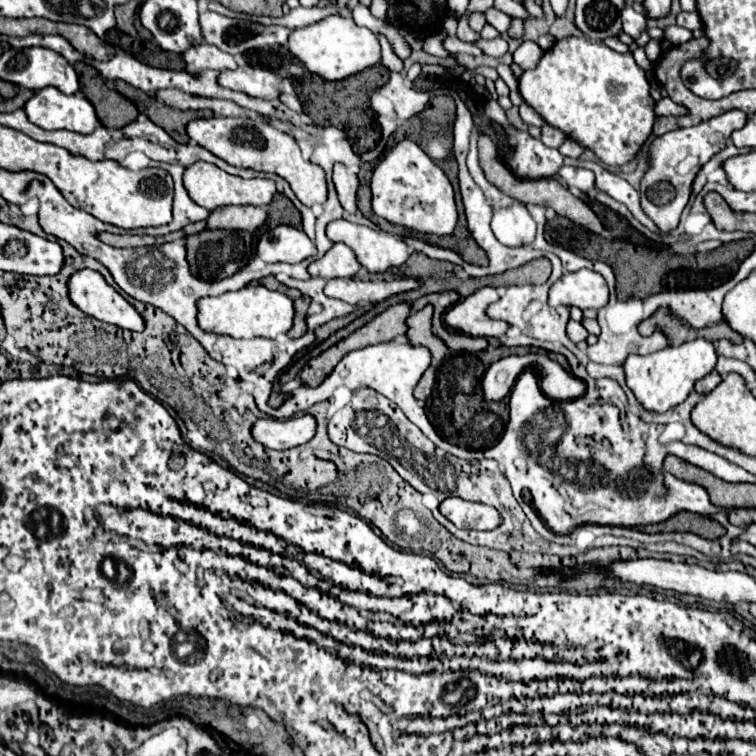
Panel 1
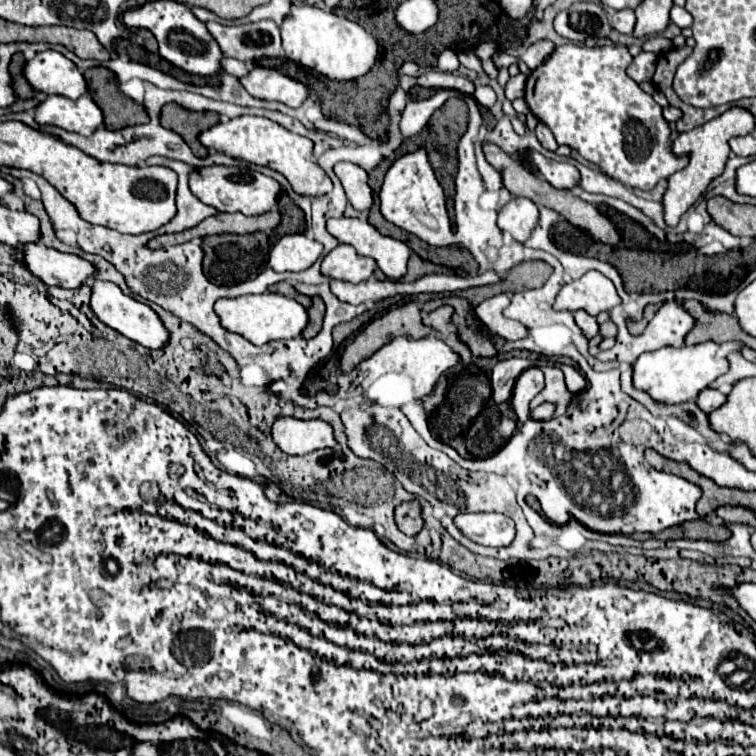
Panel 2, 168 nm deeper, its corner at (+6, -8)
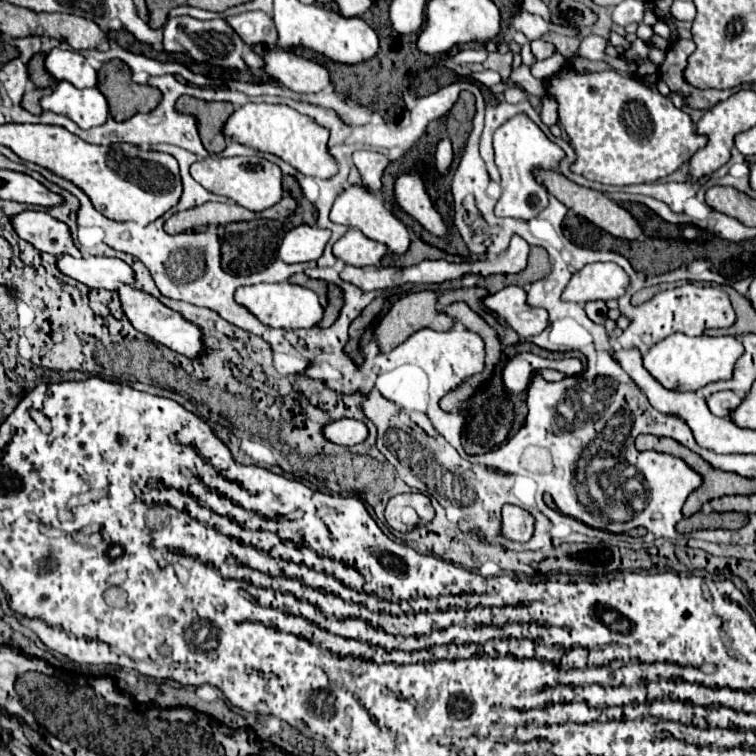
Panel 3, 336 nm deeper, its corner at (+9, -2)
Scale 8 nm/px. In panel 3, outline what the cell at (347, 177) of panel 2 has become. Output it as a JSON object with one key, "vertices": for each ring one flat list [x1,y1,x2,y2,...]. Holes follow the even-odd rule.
{"vertices":[[367,150,353,152,353,166,359,170,361,182,367,186,369,192,381,190,381,174,387,164,389,164,387,156,379,152,367,152]]}

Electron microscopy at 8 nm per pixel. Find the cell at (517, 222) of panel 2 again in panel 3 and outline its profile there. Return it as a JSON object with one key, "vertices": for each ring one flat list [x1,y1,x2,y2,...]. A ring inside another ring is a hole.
{"vertices":[[519,114,519,116,511,118,509,122,505,122,495,132,493,148,495,148,495,164,497,164,499,172,501,172,501,186,503,186,503,194,501,194,501,198,499,198,497,206,495,206,495,214,497,216,503,216,503,218,505,216,507,218,517,218,517,220,531,220,531,218,535,218,548,206,549,194,545,189,529,187,529,182,533,182,531,168,541,166,541,168,553,168,553,170,557,170,559,168,559,162,565,158,565,152,557,144,553,144,541,132,541,128,537,124,533,124,525,114],[530,197,538,198,537,205,532,207,528,199]]}

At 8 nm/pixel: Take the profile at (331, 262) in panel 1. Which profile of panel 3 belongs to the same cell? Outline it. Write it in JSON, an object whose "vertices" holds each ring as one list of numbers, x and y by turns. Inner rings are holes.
{"vertices":[[347,230,343,238,339,238,333,244,333,256,347,266,379,266,379,260,385,254,385,246,379,242,371,242,369,238,363,238,359,230]]}

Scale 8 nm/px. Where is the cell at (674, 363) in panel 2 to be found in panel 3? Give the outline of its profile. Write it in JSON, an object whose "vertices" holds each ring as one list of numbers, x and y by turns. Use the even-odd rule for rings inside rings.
{"vertices":[[673,334,649,348,649,352,643,356,643,366,663,388,675,392,695,392,709,382,731,378,731,370,739,354,743,354,743,344,735,336,691,338,685,334]]}

